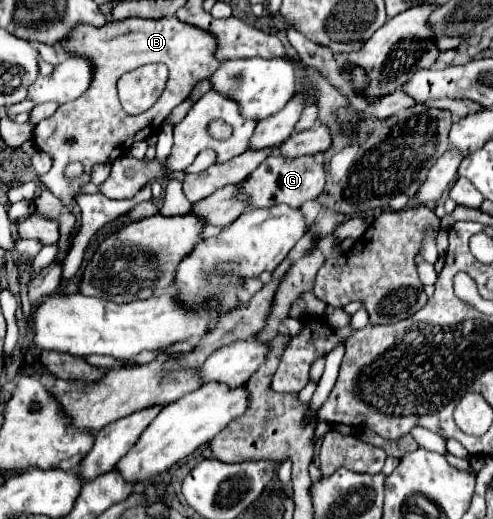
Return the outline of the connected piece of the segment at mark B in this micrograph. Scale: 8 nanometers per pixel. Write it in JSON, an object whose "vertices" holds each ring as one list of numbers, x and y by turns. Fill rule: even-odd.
{"vertices":[[131,17,129,21,111,21,99,29,91,25,77,25,71,31,69,43,63,47,73,55,83,55,95,63,95,77,91,87,77,101,61,105,55,115,37,123,33,141,39,151,45,151,53,159,49,173,39,177,39,183,51,191,67,211,73,209,75,197,81,195,81,185,91,181,91,171,97,163,113,163,117,157,129,151,137,141,149,139,165,123,173,107,185,101,197,81,211,77,219,69,219,59,215,57,219,41,215,35,199,29,195,25,183,23,177,17,163,19,139,19],[147,63,165,63,169,67,169,81,159,97,159,101,141,115,127,115,117,97,117,81,121,75,129,73],[73,137,75,143,67,145,65,141],[71,161,81,161,85,175,75,181,65,181,63,171]]}

